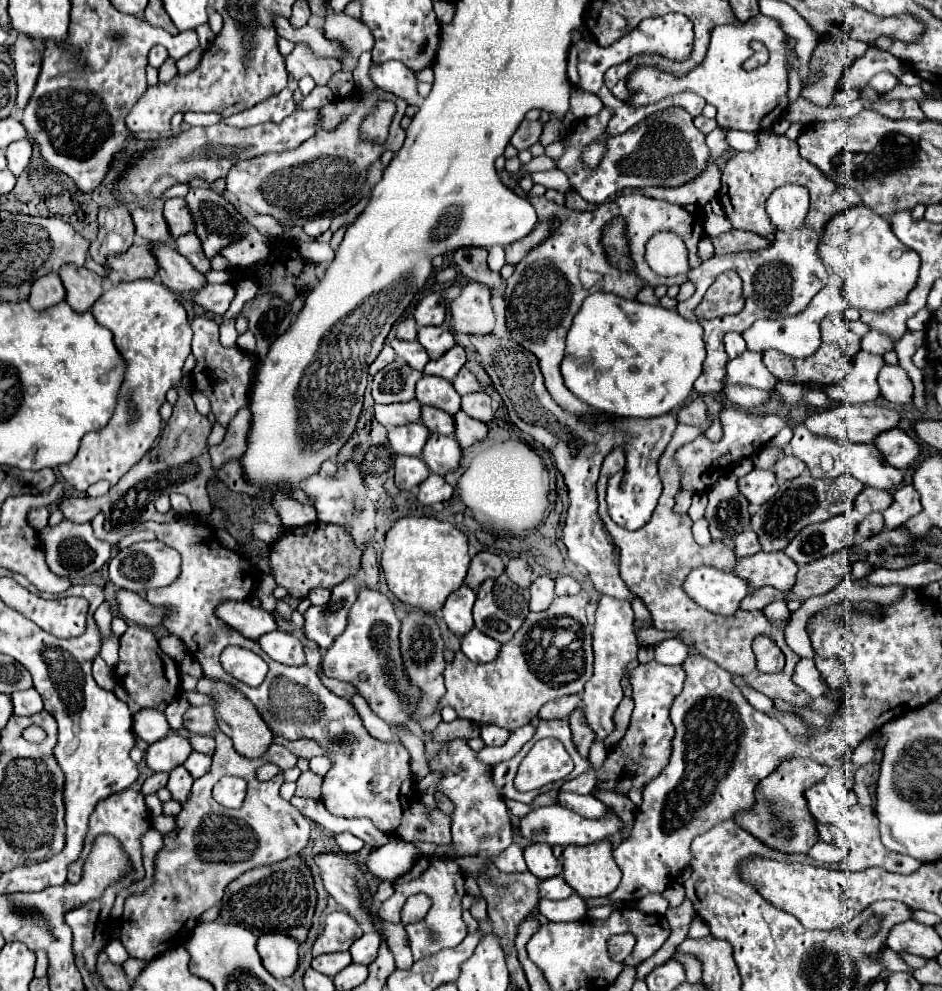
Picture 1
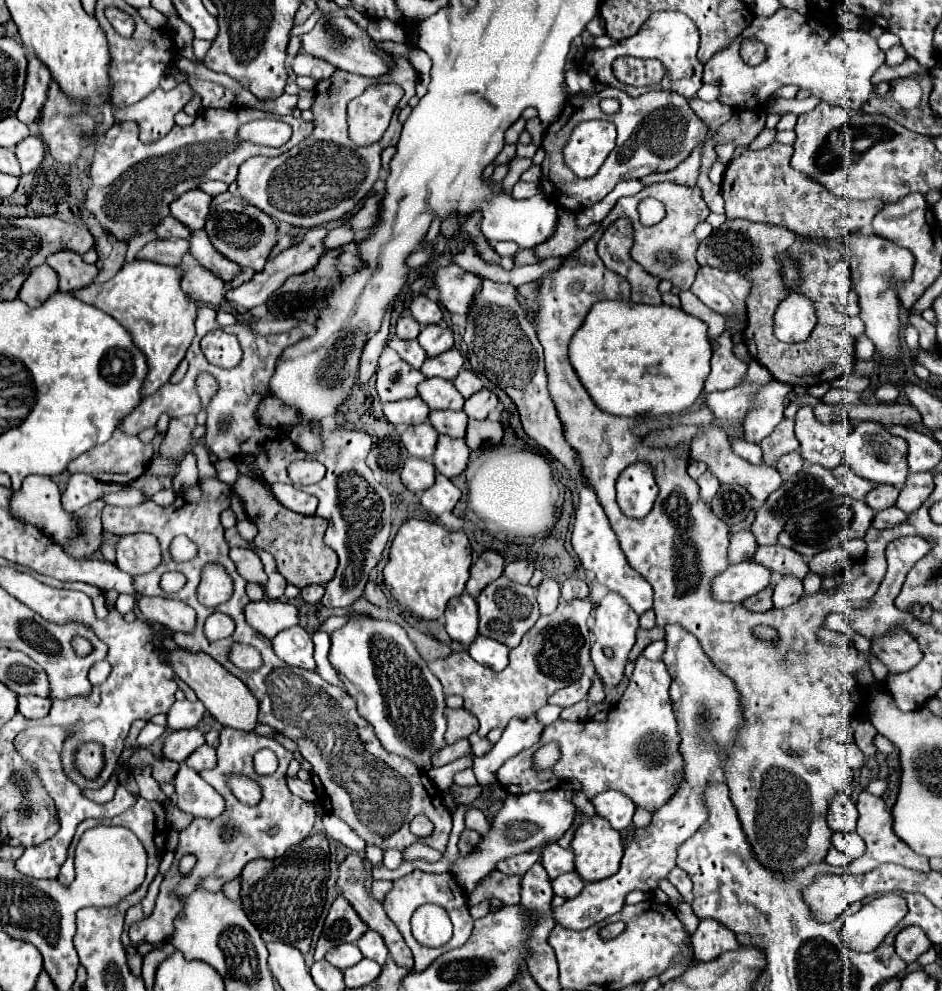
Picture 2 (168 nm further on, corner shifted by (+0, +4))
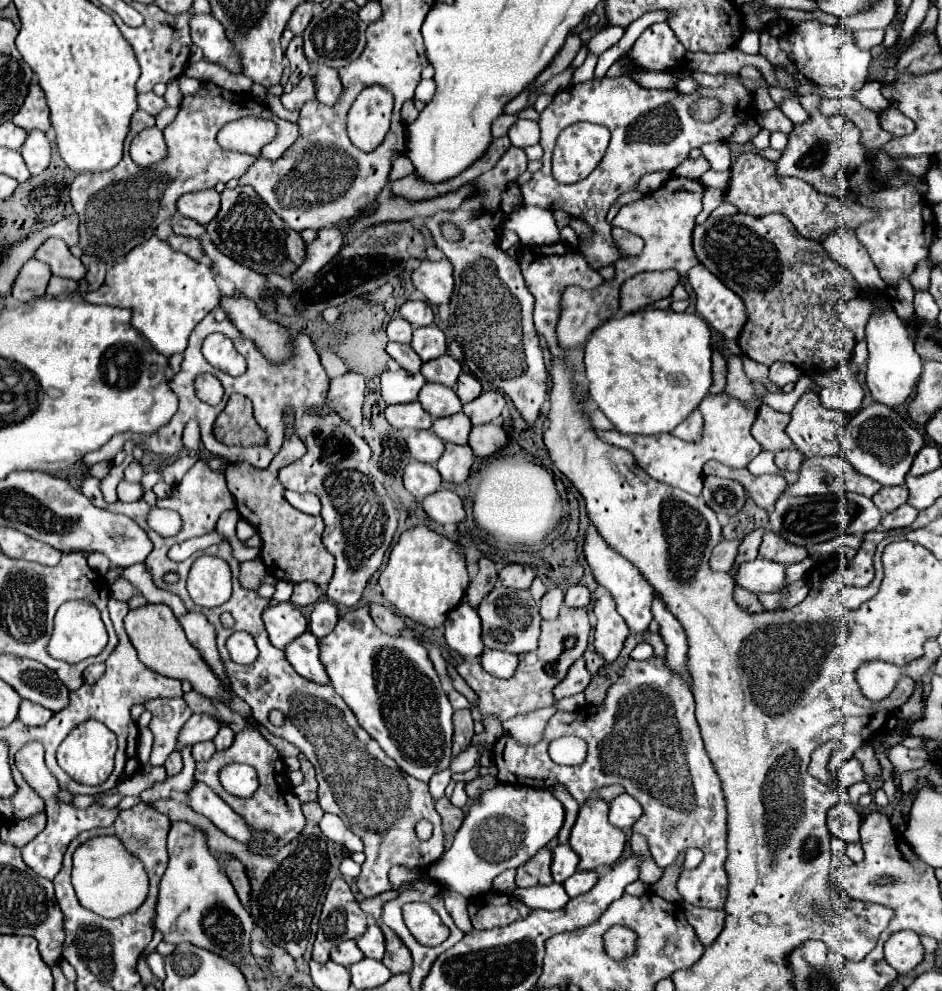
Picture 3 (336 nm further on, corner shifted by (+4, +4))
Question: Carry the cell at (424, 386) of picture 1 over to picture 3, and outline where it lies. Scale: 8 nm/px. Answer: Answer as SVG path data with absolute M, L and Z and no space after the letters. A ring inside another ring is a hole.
M427 382L425 388L421 388L419 402L423 404L423 408L425 408L433 418L453 416L453 414L461 412L461 408L463 408L463 404L461 404L461 400L455 396L455 390L453 390L453 388L441 386L441 384L431 384L431 382Z

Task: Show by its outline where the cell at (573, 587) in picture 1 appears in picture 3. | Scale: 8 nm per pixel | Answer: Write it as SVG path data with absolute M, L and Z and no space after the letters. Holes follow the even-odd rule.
M581 584L577 586L571 586L567 592L565 592L565 606L589 606L589 590Z

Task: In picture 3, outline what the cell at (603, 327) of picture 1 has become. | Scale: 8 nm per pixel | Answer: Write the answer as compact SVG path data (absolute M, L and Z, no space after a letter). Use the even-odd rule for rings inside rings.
M643 310L609 318L585 344L585 372L589 396L621 434L657 436L673 432L709 394L711 378L711 332L697 314L679 314L673 310Z

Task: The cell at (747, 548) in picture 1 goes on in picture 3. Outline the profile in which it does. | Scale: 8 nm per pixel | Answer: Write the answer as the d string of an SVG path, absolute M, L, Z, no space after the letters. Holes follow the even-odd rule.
M721 540L713 548L713 554L711 554L711 560L709 560L711 570L715 570L715 572L729 572L733 562L735 562L735 556L737 556L737 546L739 546L737 540L735 542Z

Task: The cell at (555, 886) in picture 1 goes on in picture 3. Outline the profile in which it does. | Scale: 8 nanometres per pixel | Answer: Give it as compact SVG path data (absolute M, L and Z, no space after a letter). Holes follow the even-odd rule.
M577 870L571 878L567 878L563 882L563 886L565 886L569 898L575 898L575 896L589 892L595 886L597 878L599 878L599 874L595 870Z

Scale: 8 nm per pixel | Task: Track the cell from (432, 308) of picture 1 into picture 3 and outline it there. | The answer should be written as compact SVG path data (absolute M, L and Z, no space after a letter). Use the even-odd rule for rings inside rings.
M405 302L399 308L399 314L407 322L411 322L413 328L433 324L433 310L431 310L431 306L427 302Z

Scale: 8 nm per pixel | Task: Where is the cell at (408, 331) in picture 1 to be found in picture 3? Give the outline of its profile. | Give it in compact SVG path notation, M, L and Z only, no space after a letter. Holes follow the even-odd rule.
M393 318L389 324L387 324L387 336L391 342L401 342L401 344L409 344L411 340L411 334L413 334L413 326L403 320L403 318Z

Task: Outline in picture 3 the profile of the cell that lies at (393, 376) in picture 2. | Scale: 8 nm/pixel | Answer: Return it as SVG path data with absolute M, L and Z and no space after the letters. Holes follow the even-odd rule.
M403 368L397 372L387 370L381 374L381 394L387 404L405 404L417 400L423 384L423 374L409 374Z

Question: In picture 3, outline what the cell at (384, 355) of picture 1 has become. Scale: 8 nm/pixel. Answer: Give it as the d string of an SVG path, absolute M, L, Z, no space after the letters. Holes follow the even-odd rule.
M347 372L341 378L331 380L329 388L329 402L321 408L323 412L337 412L345 422L353 428L359 428L363 422L361 406L363 406L363 390L365 378L357 372Z

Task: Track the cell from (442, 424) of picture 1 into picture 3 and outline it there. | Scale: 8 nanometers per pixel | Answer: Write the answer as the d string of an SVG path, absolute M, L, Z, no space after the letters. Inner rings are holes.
M459 412L459 414L453 414L453 416L447 416L447 418L437 418L433 422L433 432L445 440L445 442L453 442L453 444L467 444L469 440L469 432L471 432L473 424L471 420Z

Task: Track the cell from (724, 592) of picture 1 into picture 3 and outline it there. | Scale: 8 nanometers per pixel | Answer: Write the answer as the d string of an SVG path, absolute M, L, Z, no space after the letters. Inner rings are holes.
M755 558L751 562L741 564L739 574L737 574L737 584L741 588L747 588L755 594L759 592L779 592L781 588L785 588L785 564L773 562L773 560L765 560L765 558Z

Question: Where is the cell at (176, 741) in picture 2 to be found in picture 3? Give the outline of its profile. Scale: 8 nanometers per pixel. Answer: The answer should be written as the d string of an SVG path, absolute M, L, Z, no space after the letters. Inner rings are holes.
M193 714L181 734L179 734L179 748L183 748L185 744L197 744L197 742L203 742L203 740L213 740L219 732L219 722L217 718L209 716L209 714Z

